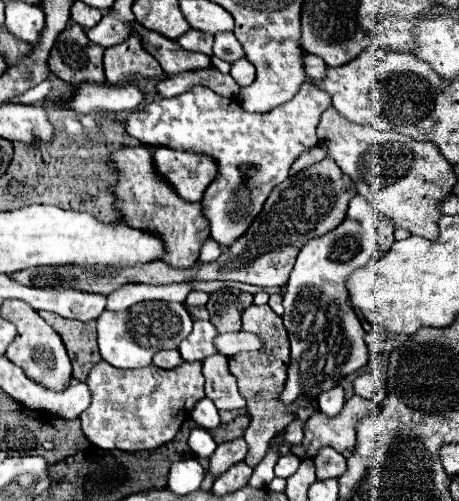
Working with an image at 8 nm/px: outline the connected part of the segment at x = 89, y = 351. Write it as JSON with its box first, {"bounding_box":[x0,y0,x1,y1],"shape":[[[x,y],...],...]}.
{"bounding_box":[38,312,100,382],"shape":[[[38,312],[62,338],[68,356],[72,360],[72,376],[80,382],[86,380],[90,368],[100,362],[98,342],[96,342],[96,322],[80,322],[80,320],[68,320],[60,318],[54,312]]]}

